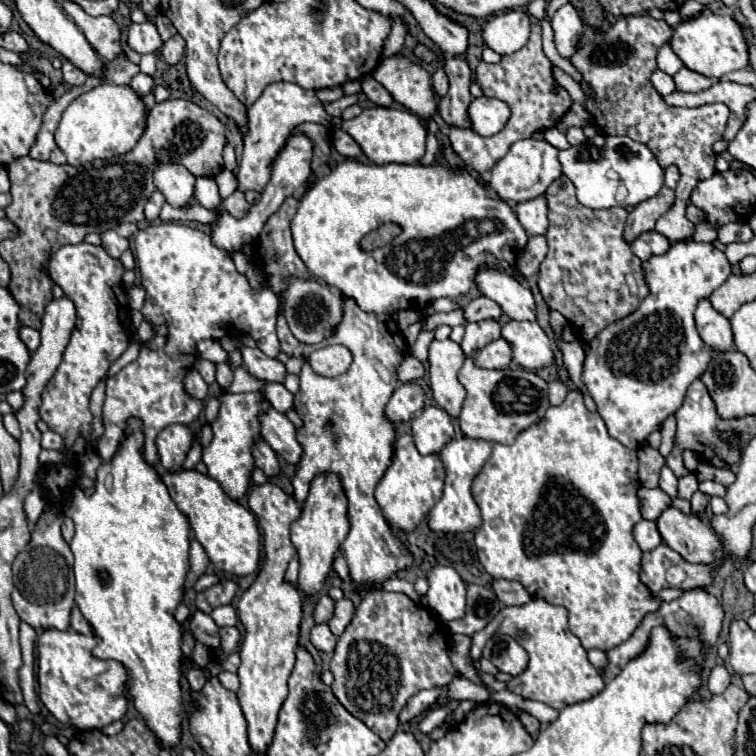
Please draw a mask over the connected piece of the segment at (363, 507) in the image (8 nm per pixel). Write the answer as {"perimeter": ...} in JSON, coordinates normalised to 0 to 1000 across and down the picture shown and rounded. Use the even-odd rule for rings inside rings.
{"perimeter":[[[456,396],[454,409],[454,425],[443,443],[433,448],[433,456],[456,456],[470,470],[464,488],[456,496],[435,501],[417,496],[411,483],[403,480],[396,493],[398,512],[390,520],[388,541],[401,557],[401,565],[393,567],[393,583],[401,591],[401,602],[388,631],[388,657],[396,665],[403,660],[409,636],[419,623],[440,623],[451,631],[462,660],[464,700],[459,713],[451,718],[448,731],[462,747],[467,779],[480,790],[504,779],[512,766],[522,763],[528,755],[544,753],[546,747],[546,734],[520,705],[493,657],[501,634],[517,615],[522,586],[522,562],[509,554],[507,544],[528,509],[522,485],[536,475],[536,470],[541,470],[541,459],[517,417],[483,414],[472,401],[467,401],[467,396]],[[433,557],[438,557],[440,565],[433,565]]]}

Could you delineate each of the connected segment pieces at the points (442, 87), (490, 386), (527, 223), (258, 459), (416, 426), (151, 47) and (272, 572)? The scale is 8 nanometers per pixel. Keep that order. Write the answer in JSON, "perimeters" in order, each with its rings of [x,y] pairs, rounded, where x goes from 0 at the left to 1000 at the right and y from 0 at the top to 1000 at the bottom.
{"perimeters":[[[[578,89],[578,94],[573,97],[573,115],[575,115],[575,120],[583,128],[591,123],[591,118],[594,118],[594,102],[591,102],[591,97],[589,97],[586,89]]],[[[634,425],[615,430],[615,446],[610,462],[615,467],[615,480],[607,491],[607,504],[618,517],[612,530],[612,544],[607,549],[610,570],[623,581],[639,581],[647,586],[679,586],[681,575],[694,565],[710,560],[724,538],[724,507],[705,491],[692,485],[671,485],[668,491],[647,491],[628,483],[628,467],[644,459],[649,451],[663,446],[663,433],[657,425]]],[[[716,258],[710,263],[702,263],[700,269],[687,269],[684,271],[684,290],[694,300],[697,308],[702,308],[702,311],[721,308],[724,298],[726,298],[721,261]]],[[[343,578],[337,586],[335,586],[335,607],[337,607],[337,615],[343,620],[351,623],[353,631],[361,631],[369,626],[369,610],[366,610],[366,602],[364,597]]],[[[567,536],[544,557],[546,581],[557,602],[581,599],[583,591],[599,581],[599,562],[591,544]]],[[[202,28],[187,30],[187,33],[173,33],[171,46],[168,46],[168,60],[181,67],[181,70],[202,70],[213,62],[213,52],[208,44],[208,36]]],[[[335,642],[329,652],[329,673],[340,684],[348,700],[348,726],[351,745],[337,766],[337,771],[321,784],[313,800],[316,819],[324,829],[324,840],[316,856],[316,930],[329,959],[329,983],[337,993],[351,996],[361,978],[366,959],[366,943],[380,922],[380,898],[390,880],[390,858],[396,848],[396,827],[401,821],[401,787],[393,774],[377,769],[377,755],[390,734],[385,718],[385,692],[396,687],[398,673],[393,663],[372,649],[366,642]]]]}

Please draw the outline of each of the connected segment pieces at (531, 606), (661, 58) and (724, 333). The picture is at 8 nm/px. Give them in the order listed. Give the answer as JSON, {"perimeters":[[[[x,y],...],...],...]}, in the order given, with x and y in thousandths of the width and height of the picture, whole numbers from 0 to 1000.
{"perimeters":[[[[702,792],[694,800],[665,803],[639,835],[623,843],[623,872],[634,874],[644,843],[652,843],[652,837],[671,837],[700,864],[697,885],[673,901],[673,914],[694,925],[718,927],[734,938],[776,927],[800,909],[800,901],[792,888],[779,877],[776,861],[771,858],[769,848],[753,835],[750,813],[753,811],[747,803],[731,800],[721,792]]],[[[882,57],[880,62],[874,62],[874,67],[872,67],[872,73],[869,73],[869,86],[872,86],[872,91],[874,91],[877,97],[893,99],[893,97],[903,89],[903,81],[888,67],[888,62],[885,62],[885,57]]],[[[927,396],[922,401],[919,427],[922,427],[922,438],[925,438],[927,448],[935,456],[940,456],[940,459],[946,459],[951,464],[970,462],[967,427],[948,409],[943,409],[943,403],[940,403],[938,396]]]]}

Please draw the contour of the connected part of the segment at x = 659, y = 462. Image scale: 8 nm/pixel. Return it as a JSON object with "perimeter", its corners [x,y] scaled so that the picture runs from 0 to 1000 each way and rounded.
{"perimeter":[[[864,591],[843,594],[843,604],[845,604],[845,636],[848,636],[848,642],[866,647],[869,636],[872,636],[872,623],[880,615],[880,607]]]}

